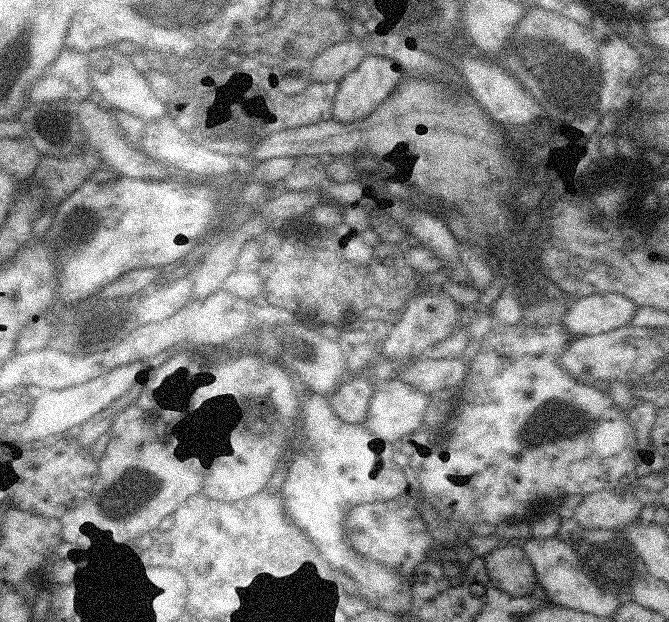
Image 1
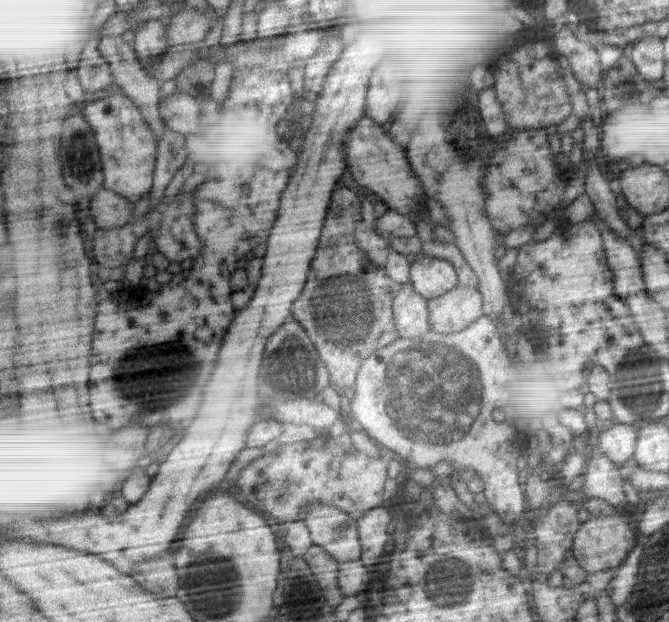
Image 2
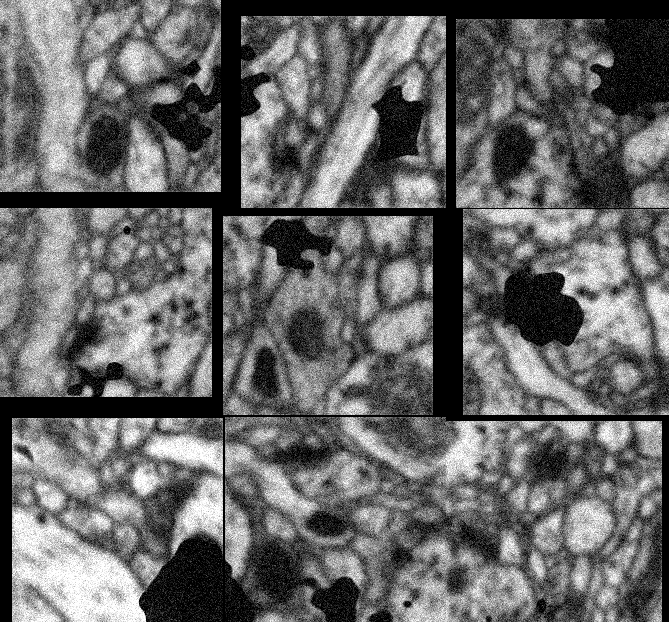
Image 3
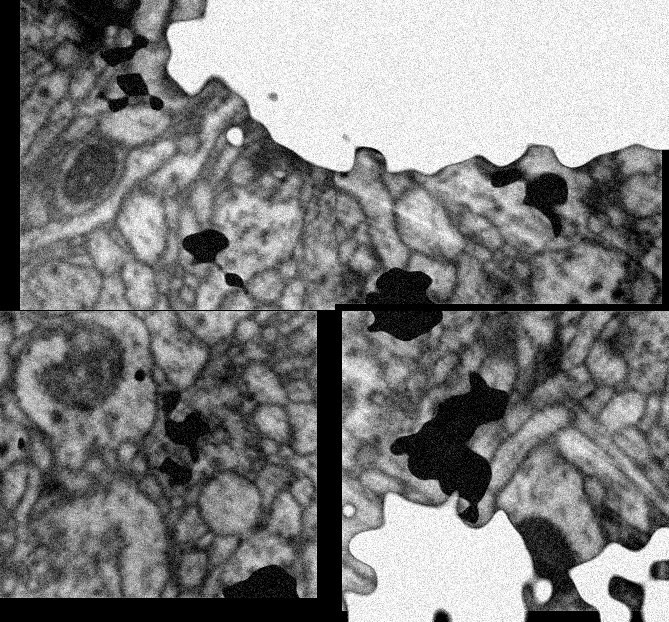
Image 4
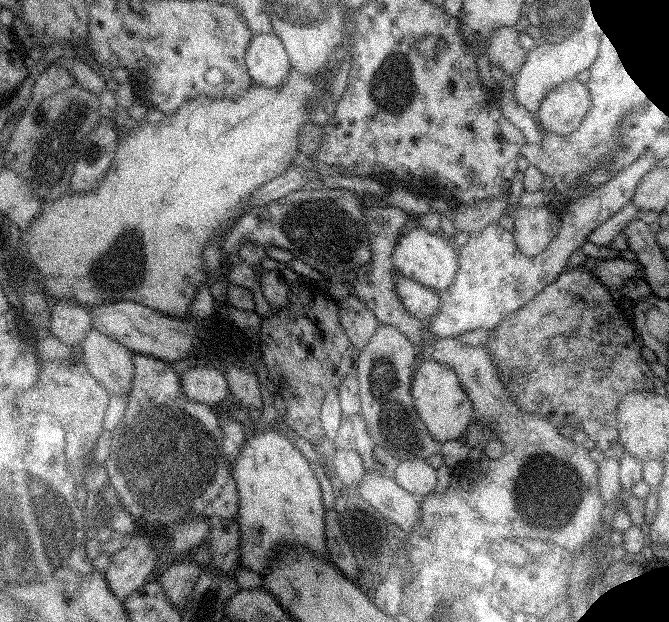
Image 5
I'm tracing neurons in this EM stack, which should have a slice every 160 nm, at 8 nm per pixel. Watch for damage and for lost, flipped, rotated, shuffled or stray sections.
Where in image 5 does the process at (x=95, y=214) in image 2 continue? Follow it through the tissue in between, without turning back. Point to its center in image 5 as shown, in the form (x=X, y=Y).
(x=110, y=361)

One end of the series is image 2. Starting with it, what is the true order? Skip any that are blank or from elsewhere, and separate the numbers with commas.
2, 3, 4, 1, 5

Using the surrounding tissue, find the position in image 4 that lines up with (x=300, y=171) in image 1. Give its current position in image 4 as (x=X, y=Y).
(x=541, y=321)

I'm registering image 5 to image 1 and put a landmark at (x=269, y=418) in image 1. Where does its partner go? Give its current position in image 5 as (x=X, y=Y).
(x=450, y=361)

